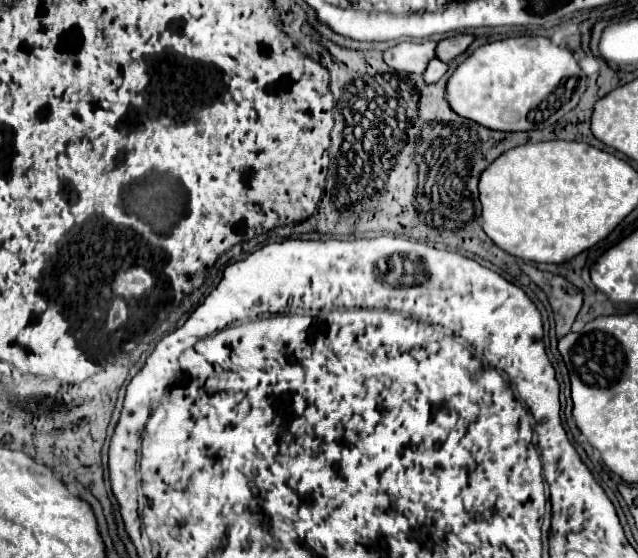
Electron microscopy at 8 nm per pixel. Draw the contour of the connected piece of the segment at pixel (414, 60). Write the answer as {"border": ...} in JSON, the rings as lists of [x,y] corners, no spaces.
{"border":[[[427,40],[427,42],[401,42],[393,48],[385,50],[385,62],[395,68],[397,72],[405,74],[423,74],[429,60],[435,56],[437,42]]]}

